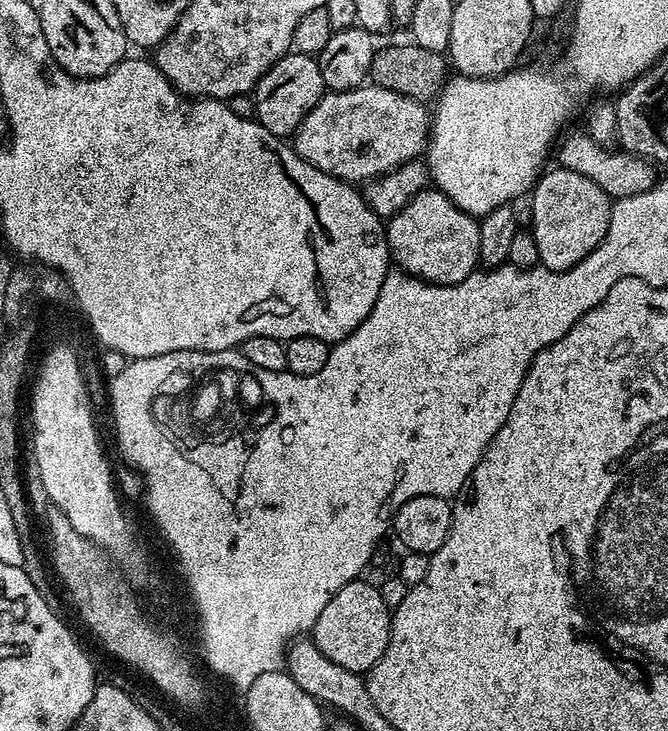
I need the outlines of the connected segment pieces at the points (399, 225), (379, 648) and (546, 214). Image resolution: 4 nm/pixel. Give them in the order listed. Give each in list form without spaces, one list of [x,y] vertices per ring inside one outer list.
[[[427,187],[414,196],[398,214],[389,217],[385,223],[388,253],[391,261],[403,272],[416,276],[428,283],[454,285],[462,282],[477,271],[480,259],[480,225],[481,221],[469,212],[454,206],[440,191]]]
[[[357,578],[350,581],[330,602],[326,602],[326,610],[318,614],[318,622],[312,627],[310,638],[330,658],[330,662],[338,662],[351,672],[367,674],[371,668],[386,654],[386,646],[390,642],[392,629],[392,612],[382,602],[379,587],[368,583],[367,579]]]
[[[552,166],[532,185],[532,225],[530,231],[538,242],[538,258],[551,272],[573,268],[606,238],[612,217],[613,197],[608,196],[590,178],[569,168]]]

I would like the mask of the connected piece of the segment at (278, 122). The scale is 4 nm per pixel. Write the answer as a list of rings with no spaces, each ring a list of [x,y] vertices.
[[[295,50],[289,51],[288,55],[274,62],[274,66],[270,66],[270,70],[266,70],[266,74],[262,74],[262,78],[257,82],[254,89],[254,119],[257,124],[270,130],[270,134],[281,138],[291,137],[306,118],[306,114],[310,114],[314,106],[318,106],[325,91],[319,59]]]

